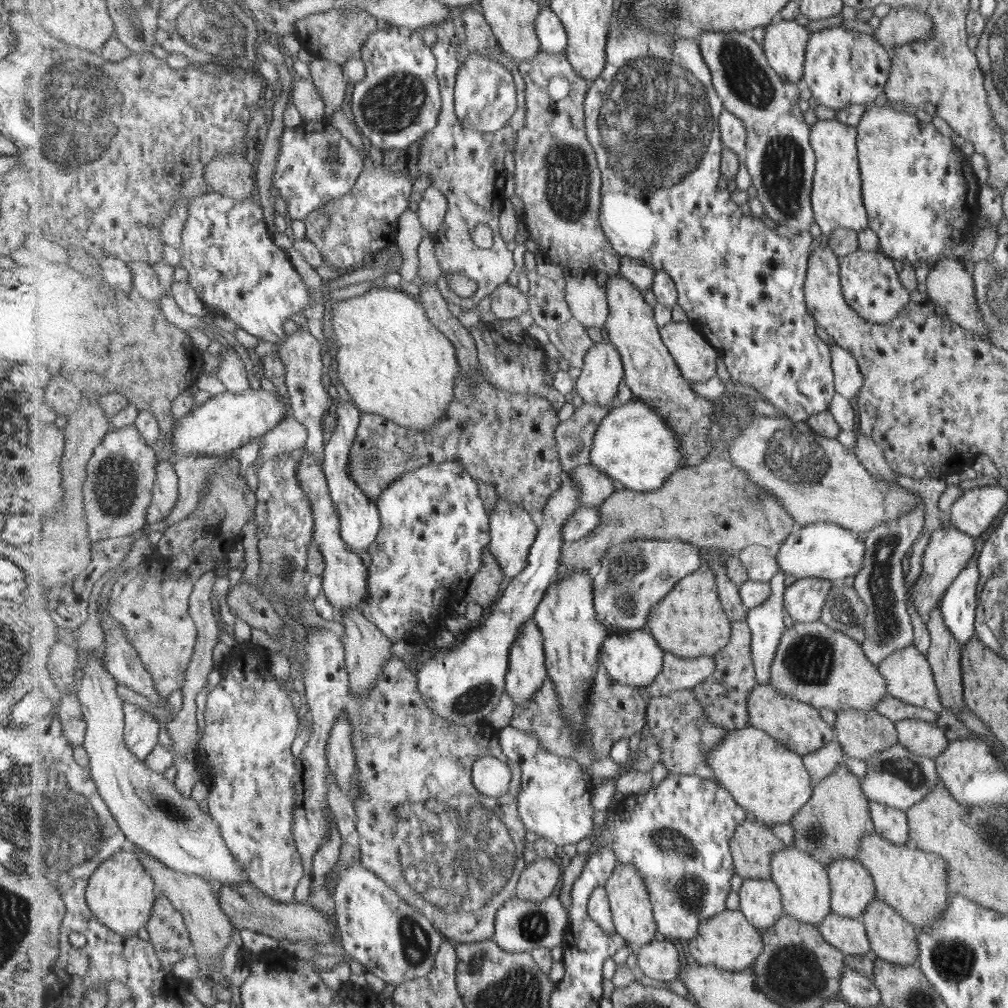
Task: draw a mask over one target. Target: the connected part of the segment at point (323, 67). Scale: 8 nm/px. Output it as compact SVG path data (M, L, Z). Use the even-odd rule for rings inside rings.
M316 57L310 63L310 71L315 87L319 89L325 101L325 121L327 121L329 116L333 118L333 114L337 114L341 110L341 106L345 102L345 96L347 96L348 80L344 75L342 66L329 59Z

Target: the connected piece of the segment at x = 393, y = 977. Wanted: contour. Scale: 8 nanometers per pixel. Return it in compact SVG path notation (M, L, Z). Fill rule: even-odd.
M360 864L341 871L339 876L341 879L336 884L334 897L336 920L339 922L342 935L341 945L345 952L358 961L366 971L370 971L385 983L395 986L431 973L445 936L434 926L430 918L415 910L401 896L398 896L397 892L387 885L386 880Z

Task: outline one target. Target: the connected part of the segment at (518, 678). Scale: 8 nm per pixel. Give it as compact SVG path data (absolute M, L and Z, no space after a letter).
M529 619L513 641L510 669L506 674L506 691L516 705L527 705L539 692L548 672L544 636L537 621Z

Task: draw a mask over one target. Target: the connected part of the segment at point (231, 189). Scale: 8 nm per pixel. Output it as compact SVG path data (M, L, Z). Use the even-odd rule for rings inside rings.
M245 153L219 154L207 164L205 179L213 191L245 200L254 195L255 166L247 162Z

